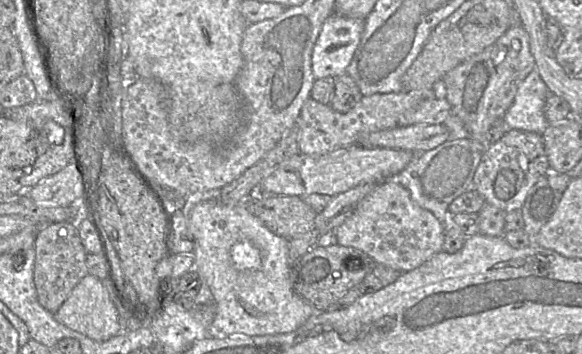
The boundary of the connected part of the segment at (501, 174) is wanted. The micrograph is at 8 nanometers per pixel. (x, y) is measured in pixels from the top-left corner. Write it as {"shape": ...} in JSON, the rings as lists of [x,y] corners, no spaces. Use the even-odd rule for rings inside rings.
{"shape":[[[508,130],[497,142],[490,144],[476,169],[472,186],[486,203],[508,213],[521,210],[531,188],[550,172],[543,135],[521,130]]]}

